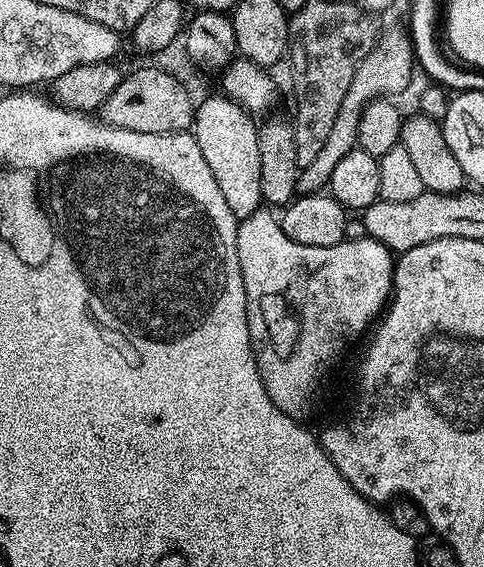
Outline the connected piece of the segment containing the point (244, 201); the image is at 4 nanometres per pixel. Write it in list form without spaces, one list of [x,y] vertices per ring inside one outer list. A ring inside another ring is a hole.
[[[217,96],[199,101],[194,108],[194,125],[192,133],[200,152],[204,152],[204,161],[212,168],[216,176],[216,185],[228,208],[232,208],[234,217],[241,220],[252,216],[262,205],[260,192],[260,140],[259,123],[255,115],[230,98]]]

